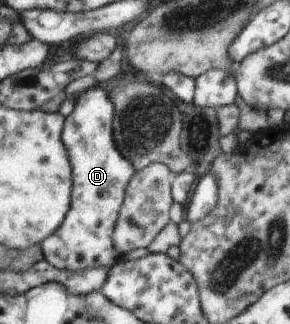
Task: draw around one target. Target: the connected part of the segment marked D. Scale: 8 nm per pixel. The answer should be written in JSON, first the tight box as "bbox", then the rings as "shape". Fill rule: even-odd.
{"bbox":[41,86,136,271],"shape":[[[96,86],[77,99],[74,114],[67,116],[63,139],[75,169],[74,200],[67,220],[50,238],[41,243],[45,258],[56,268],[83,271],[112,267],[117,260],[114,245],[115,224],[125,190],[136,173],[134,163],[116,146],[113,137],[115,105],[106,88]]]}

